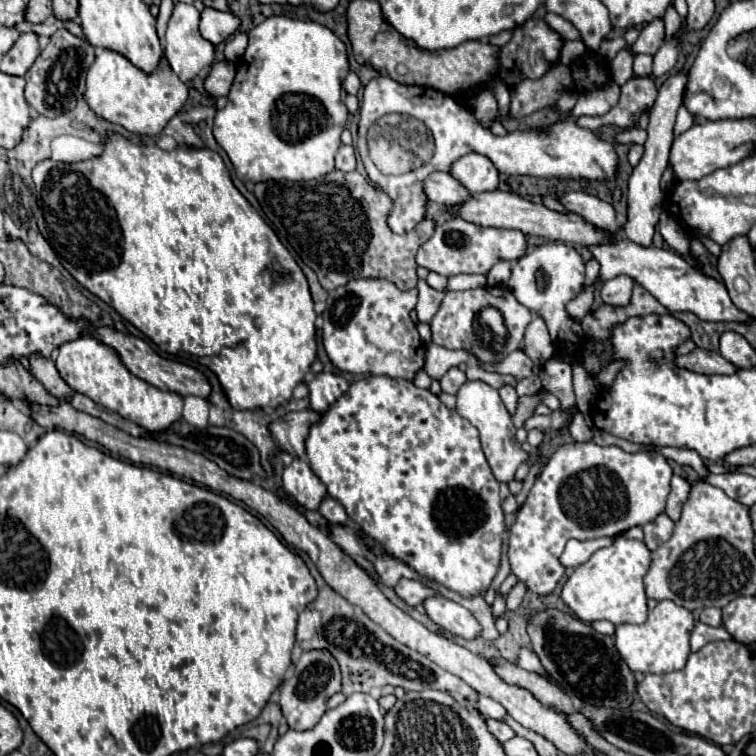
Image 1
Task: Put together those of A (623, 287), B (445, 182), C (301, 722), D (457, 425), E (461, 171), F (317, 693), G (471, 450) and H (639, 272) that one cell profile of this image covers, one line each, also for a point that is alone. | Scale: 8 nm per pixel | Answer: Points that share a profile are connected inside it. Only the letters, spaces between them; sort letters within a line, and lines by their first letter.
A
B
C F
D G
E
H

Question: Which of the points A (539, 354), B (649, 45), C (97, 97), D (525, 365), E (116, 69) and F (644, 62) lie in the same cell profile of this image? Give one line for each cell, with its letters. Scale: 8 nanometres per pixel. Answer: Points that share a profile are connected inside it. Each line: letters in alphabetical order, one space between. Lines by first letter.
A
B
C E
D
F

